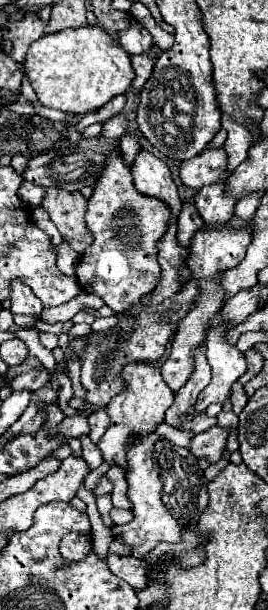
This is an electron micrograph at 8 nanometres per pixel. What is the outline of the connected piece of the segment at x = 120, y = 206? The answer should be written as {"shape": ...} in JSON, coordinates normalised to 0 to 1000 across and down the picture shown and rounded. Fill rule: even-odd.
{"shape":[[[407,248],[392,257],[317,349],[347,398],[302,415],[280,451],[317,480],[377,487],[429,513],[459,513],[519,487],[586,470],[601,444],[586,431],[586,395],[623,382],[646,349],[608,326],[534,320],[504,310],[451,248]]]}

